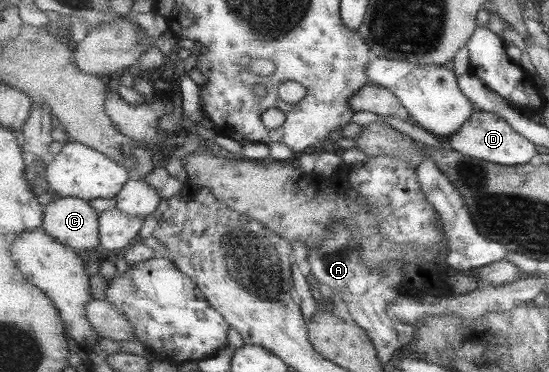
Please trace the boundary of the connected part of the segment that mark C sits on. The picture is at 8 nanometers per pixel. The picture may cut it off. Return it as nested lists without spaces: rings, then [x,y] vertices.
[[[61,197],[47,204],[42,228],[77,253],[89,252],[101,241],[99,214],[79,197]]]

